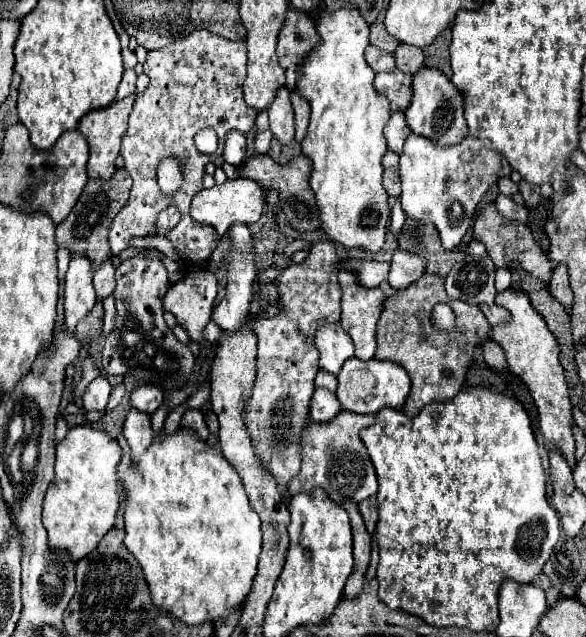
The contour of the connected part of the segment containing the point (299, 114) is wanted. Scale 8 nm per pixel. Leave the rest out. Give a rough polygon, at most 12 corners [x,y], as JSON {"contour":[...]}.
{"contour":[[291,94],[297,134],[301,142],[309,126],[309,104],[301,96]]}

